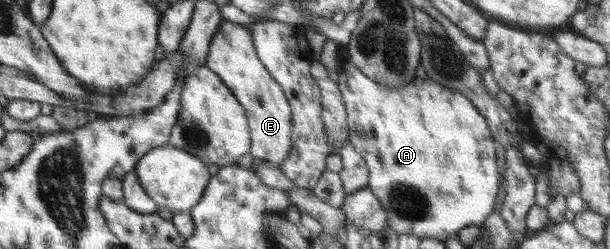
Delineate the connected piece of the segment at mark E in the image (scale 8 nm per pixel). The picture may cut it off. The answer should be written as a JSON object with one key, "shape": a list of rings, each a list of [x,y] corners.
{"shape":[[[222,19],[210,42],[206,66],[230,89],[240,105],[246,110],[250,128],[251,149],[255,159],[268,159],[281,167],[291,151],[292,126],[291,107],[281,85],[272,78],[266,66],[260,62],[252,43],[250,27]]]}

